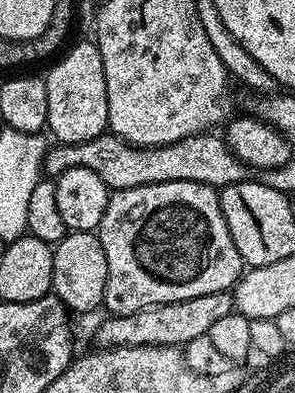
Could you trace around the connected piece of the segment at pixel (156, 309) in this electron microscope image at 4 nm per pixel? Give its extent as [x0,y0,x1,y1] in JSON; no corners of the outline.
[97,290,234,348]

